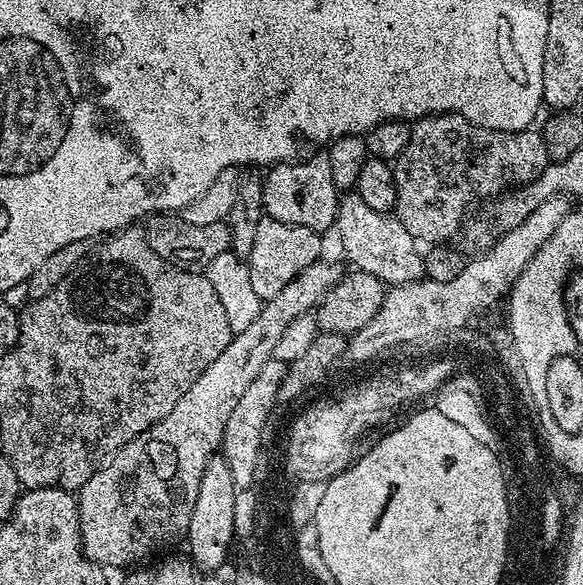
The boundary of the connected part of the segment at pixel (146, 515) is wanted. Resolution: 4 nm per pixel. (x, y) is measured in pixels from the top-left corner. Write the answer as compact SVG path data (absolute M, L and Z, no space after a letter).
M320 260L309 264L309 268L285 284L277 296L266 299L260 305L257 320L253 320L245 332L232 337L225 352L221 352L221 356L217 356L217 360L213 360L213 364L209 364L209 368L205 368L205 372L193 380L193 388L189 388L189 392L177 400L173 412L169 412L165 420L141 432L141 436L121 447L100 465L97 472L93 472L93 476L89 476L87 483L77 491L77 501L83 555L90 562L96 562L104 568L127 566L154 550L163 550L174 542L182 543L186 539L189 516L193 516L193 504L197 504L197 488L201 488L205 464L209 464L212 456L222 447L223 433L233 416L233 408L241 404L241 396L245 396L257 372L261 372L261 368L274 359L277 340L281 340L285 328L289 328L289 320L297 320L297 316L312 313L319 301L339 283L340 277L341 269L335 262Z

